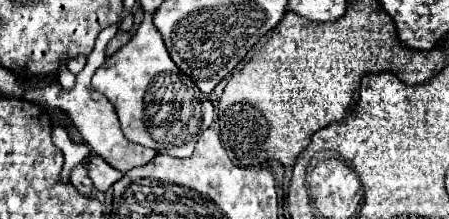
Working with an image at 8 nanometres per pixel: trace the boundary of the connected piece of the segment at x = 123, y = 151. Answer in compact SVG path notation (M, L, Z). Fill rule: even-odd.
M109 26L109 28L105 28L105 30L97 36L95 48L93 48L93 52L87 56L85 68L77 74L77 82L75 82L73 90L65 92L59 84L45 84L45 86L37 86L37 88L33 88L33 90L27 90L27 92L23 94L23 98L29 100L31 104L41 106L41 108L63 106L63 110L67 110L67 114L71 114L71 120L73 120L75 128L79 130L79 134L83 136L85 144L89 144L91 150L95 150L95 154L99 154L101 158L105 158L107 164L115 166L115 168L121 170L121 172L129 172L129 170L135 168L135 166L147 164L157 152L151 150L151 148L143 148L141 144L129 142L129 140L123 136L123 132L119 130L119 120L117 120L117 114L115 114L111 102L91 88L91 76L93 76L93 72L103 64L103 60L105 60L105 46L107 46L107 42L117 34L117 30L119 30L119 26Z

